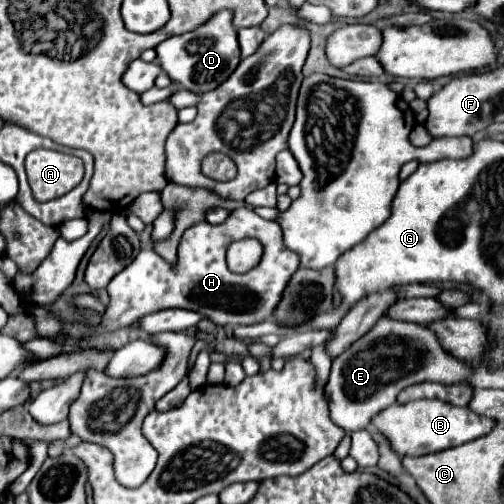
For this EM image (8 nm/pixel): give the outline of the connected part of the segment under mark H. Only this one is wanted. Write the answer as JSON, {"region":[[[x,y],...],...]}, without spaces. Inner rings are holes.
{"region":[[[244,207],[228,215],[222,225],[196,223],[184,231],[178,245],[178,265],[170,267],[154,249],[142,249],[138,257],[120,271],[107,285],[108,309],[98,325],[86,325],[86,321],[74,321],[56,335],[56,343],[64,345],[66,339],[82,339],[100,333],[110,333],[120,327],[132,325],[144,315],[162,309],[190,309],[224,325],[254,325],[272,317],[290,277],[300,267],[298,253],[290,251],[282,241],[282,229],[276,221],[266,221]],[[250,233],[262,233],[262,261],[248,273],[236,275],[226,267],[226,249],[230,243],[250,237]]]}

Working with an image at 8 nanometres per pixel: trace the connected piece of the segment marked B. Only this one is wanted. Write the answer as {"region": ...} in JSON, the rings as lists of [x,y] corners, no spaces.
{"region":[[[418,399],[410,401],[406,405],[394,403],[372,417],[370,427],[372,431],[380,433],[384,439],[388,439],[388,445],[392,451],[400,457],[420,457],[436,451],[444,451],[450,447],[458,447],[462,443],[474,441],[488,433],[492,429],[494,421],[486,417],[478,417],[468,407],[456,407],[438,399]]]}

